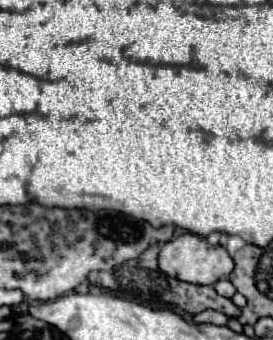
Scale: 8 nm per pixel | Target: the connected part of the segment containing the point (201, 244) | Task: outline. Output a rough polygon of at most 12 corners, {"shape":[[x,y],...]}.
{"shape":[[187,232],[159,252],[159,270],[213,286],[231,274],[223,246]]}

